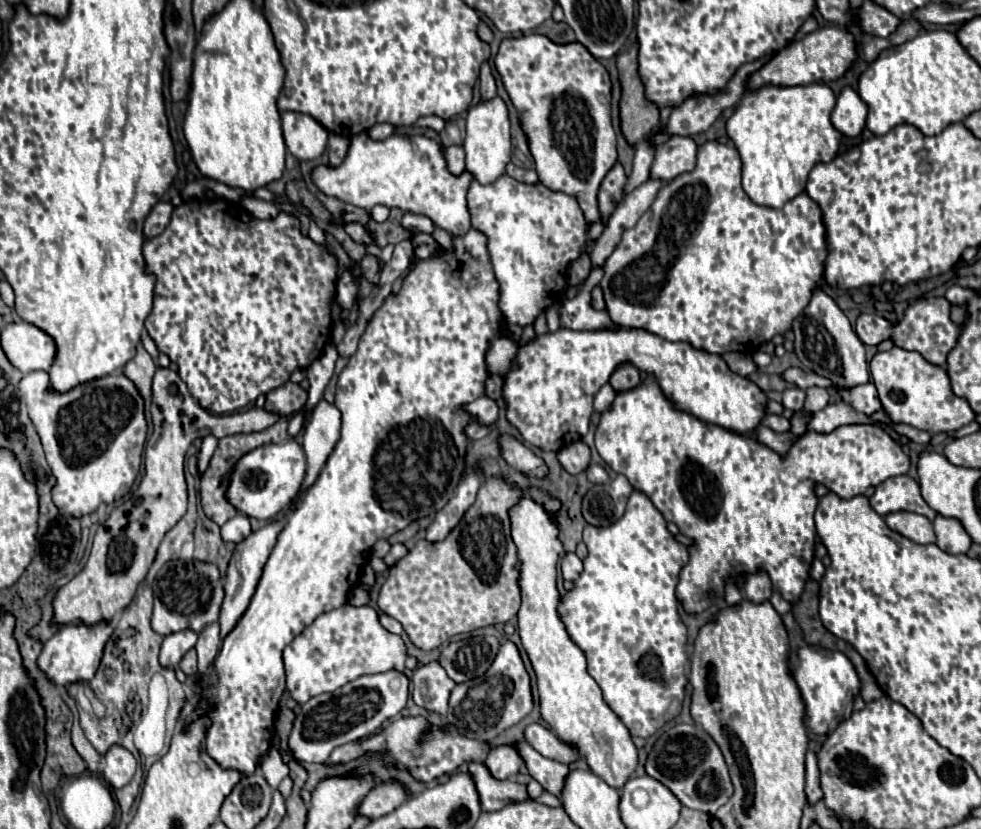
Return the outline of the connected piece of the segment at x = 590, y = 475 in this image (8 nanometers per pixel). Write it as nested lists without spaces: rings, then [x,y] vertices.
[[[591,464],[585,472],[587,472],[587,480],[589,480],[591,484],[605,484],[605,482],[609,482],[607,472],[605,472],[601,466],[597,466],[597,464]]]

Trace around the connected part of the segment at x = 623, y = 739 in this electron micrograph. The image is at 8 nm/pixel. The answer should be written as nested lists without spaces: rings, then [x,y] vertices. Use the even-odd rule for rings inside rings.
[[[527,496],[519,498],[519,502],[513,508],[509,508],[509,520],[511,520],[511,538],[517,546],[517,568],[519,568],[519,588],[521,588],[521,608],[517,614],[519,636],[521,636],[523,648],[527,650],[527,656],[533,664],[533,670],[537,674],[541,716],[549,724],[553,734],[557,734],[561,740],[577,746],[581,756],[587,760],[589,768],[599,778],[603,778],[613,788],[621,788],[627,782],[629,774],[637,766],[637,748],[631,742],[631,734],[625,728],[625,724],[617,718],[617,714],[603,700],[603,692],[601,692],[599,684],[587,672],[587,658],[585,658],[583,650],[571,640],[569,632],[559,616],[561,594],[557,590],[557,562],[563,552],[563,542],[559,538],[561,524],[553,514],[549,514],[543,508],[543,504],[535,502]]]

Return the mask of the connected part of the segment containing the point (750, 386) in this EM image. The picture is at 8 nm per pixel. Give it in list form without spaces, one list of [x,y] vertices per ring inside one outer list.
[[[559,328],[557,332],[541,334],[519,346],[513,364],[503,378],[507,420],[531,446],[559,452],[569,442],[585,438],[595,394],[625,362],[633,364],[639,372],[655,376],[673,408],[689,412],[703,422],[753,436],[765,416],[765,392],[751,380],[731,372],[719,354],[693,348],[689,342],[669,342],[643,328]]]

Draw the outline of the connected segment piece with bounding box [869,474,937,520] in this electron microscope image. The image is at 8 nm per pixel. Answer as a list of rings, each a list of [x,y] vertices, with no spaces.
[[[895,476],[885,480],[875,488],[875,494],[869,498],[871,508],[879,516],[887,516],[891,512],[907,510],[907,512],[917,512],[933,520],[937,512],[929,508],[929,504],[923,500],[919,492],[919,484],[911,476]]]

